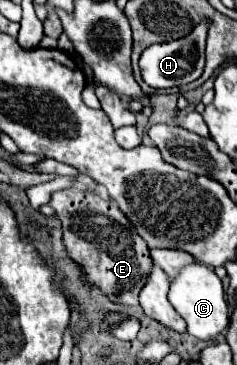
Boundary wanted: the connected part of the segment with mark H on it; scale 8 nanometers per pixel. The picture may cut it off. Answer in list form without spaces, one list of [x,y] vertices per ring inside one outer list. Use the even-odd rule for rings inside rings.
[[[201,22],[189,36],[173,40],[169,44],[153,44],[149,46],[139,60],[141,76],[151,88],[171,88],[171,86],[181,86],[187,82],[193,82],[201,76],[203,72],[203,60],[205,60],[205,34],[207,26]]]

